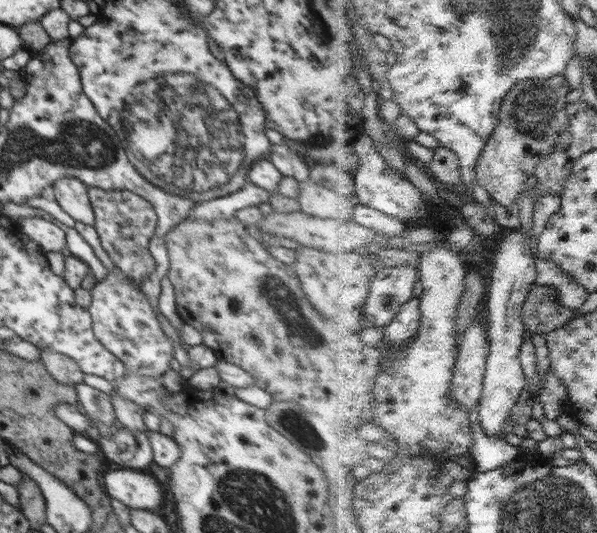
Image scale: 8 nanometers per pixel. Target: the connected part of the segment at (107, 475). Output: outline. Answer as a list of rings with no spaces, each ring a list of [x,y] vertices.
[[[122,467],[117,470],[109,470],[103,472],[102,486],[105,491],[114,499],[120,501],[131,509],[146,509],[156,511],[159,507],[164,507],[164,490],[160,487],[162,483],[158,482],[157,478],[147,470],[138,470]]]

